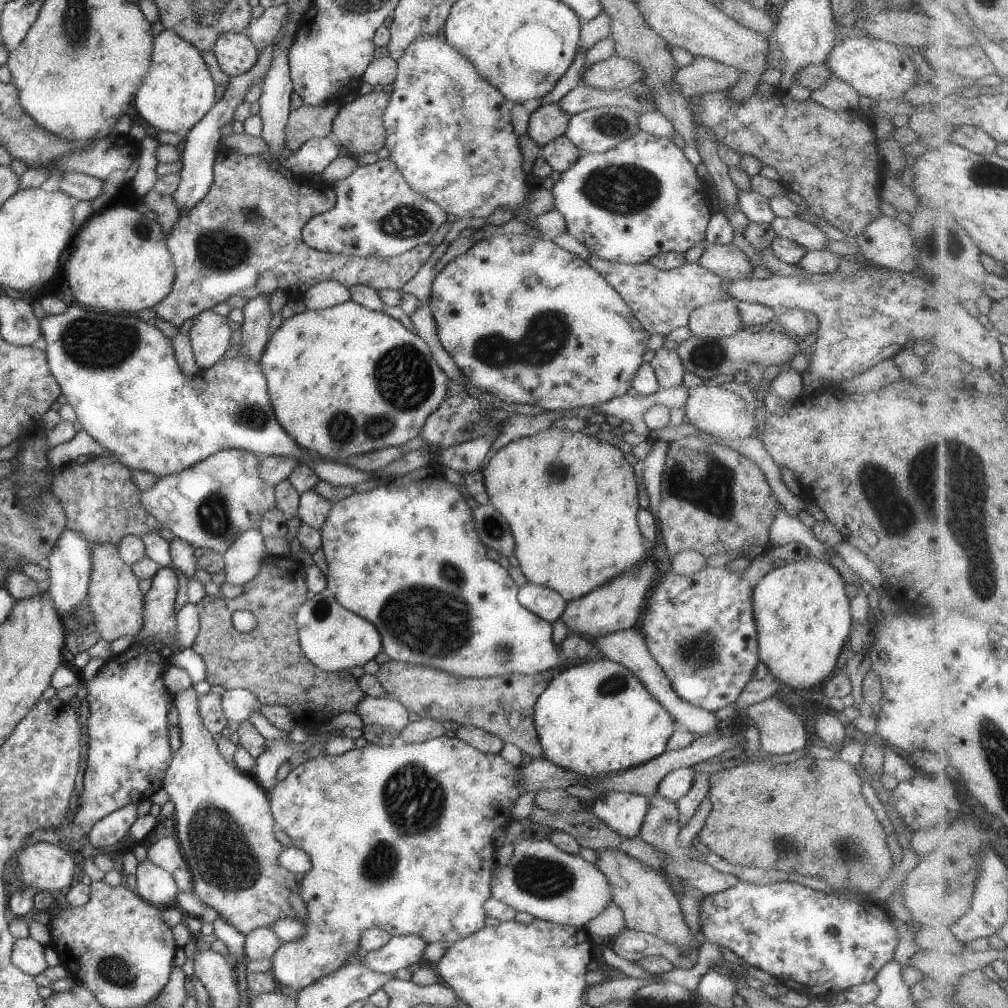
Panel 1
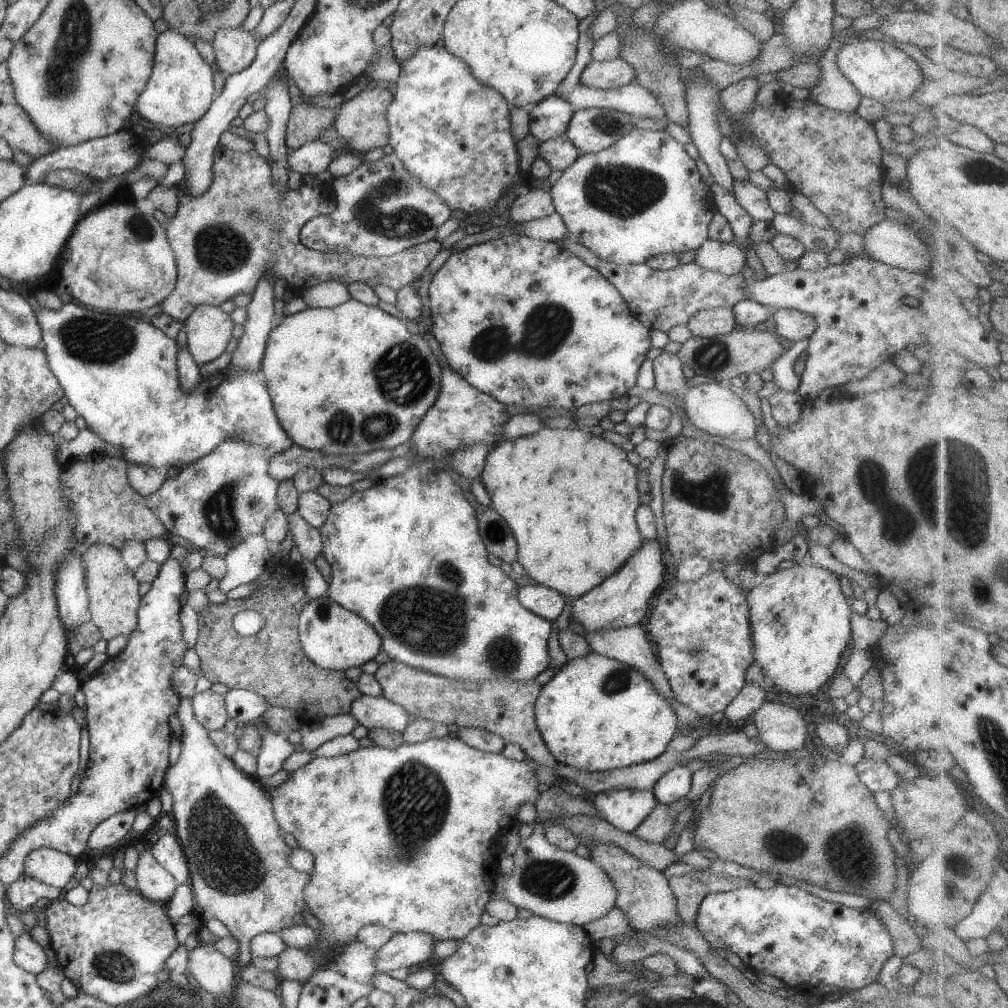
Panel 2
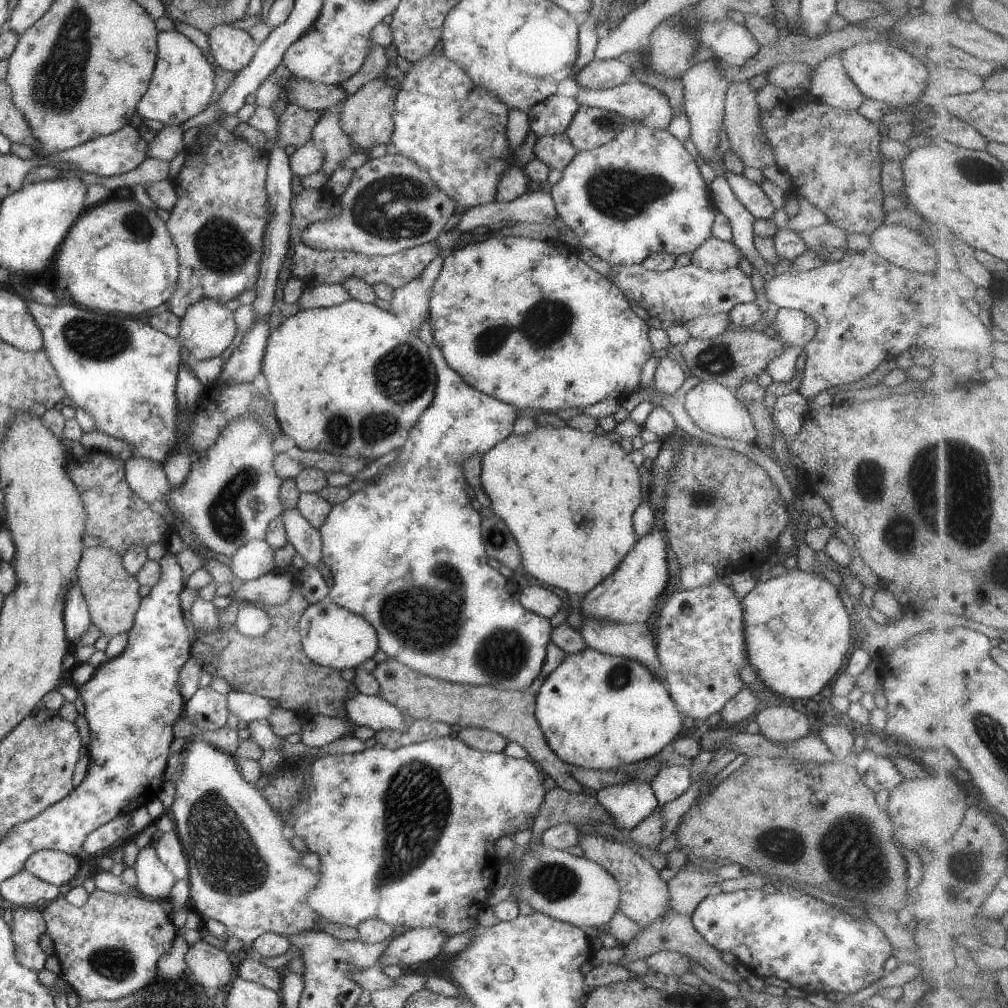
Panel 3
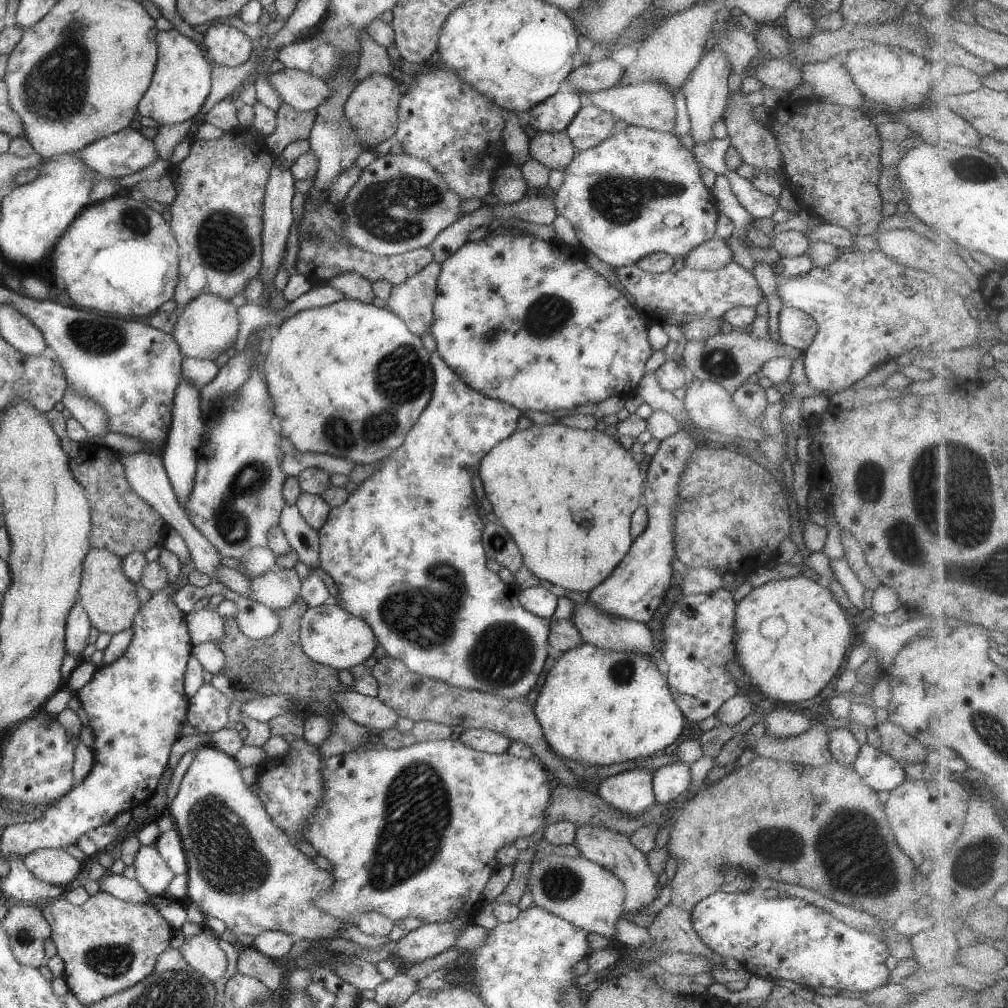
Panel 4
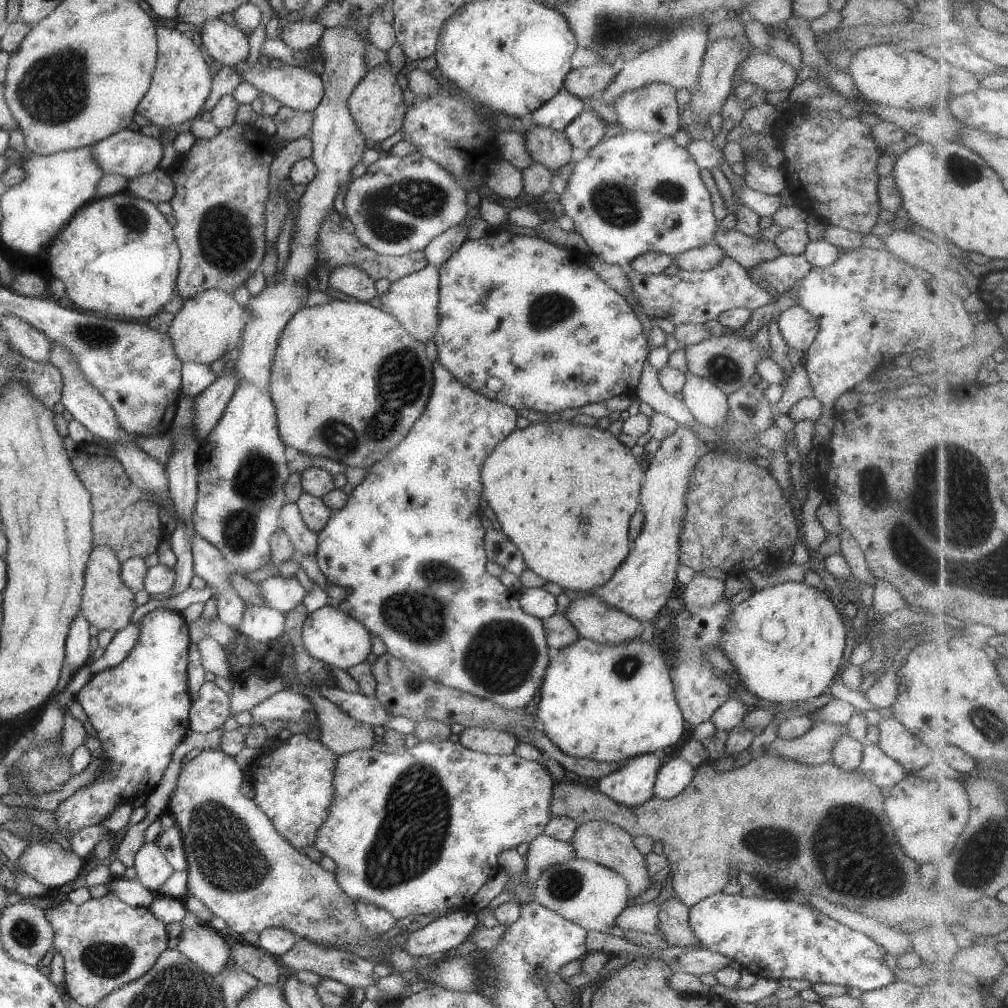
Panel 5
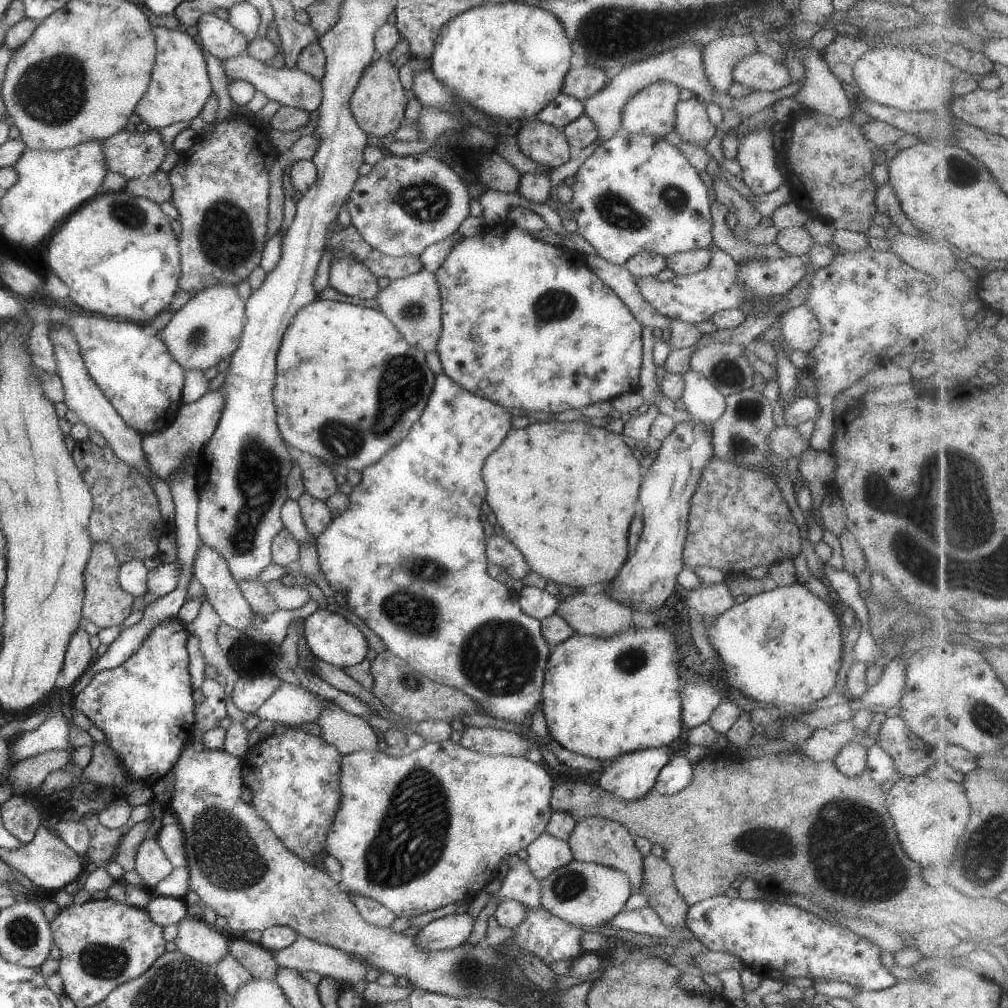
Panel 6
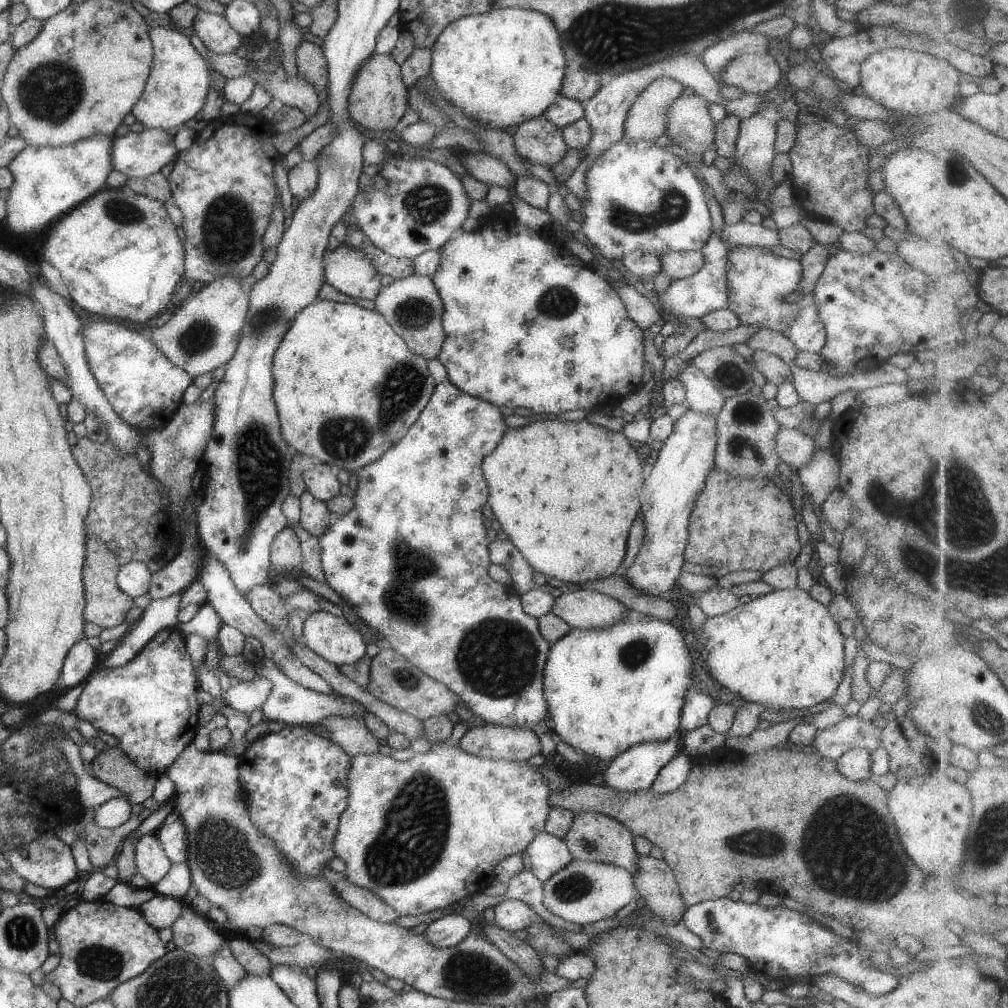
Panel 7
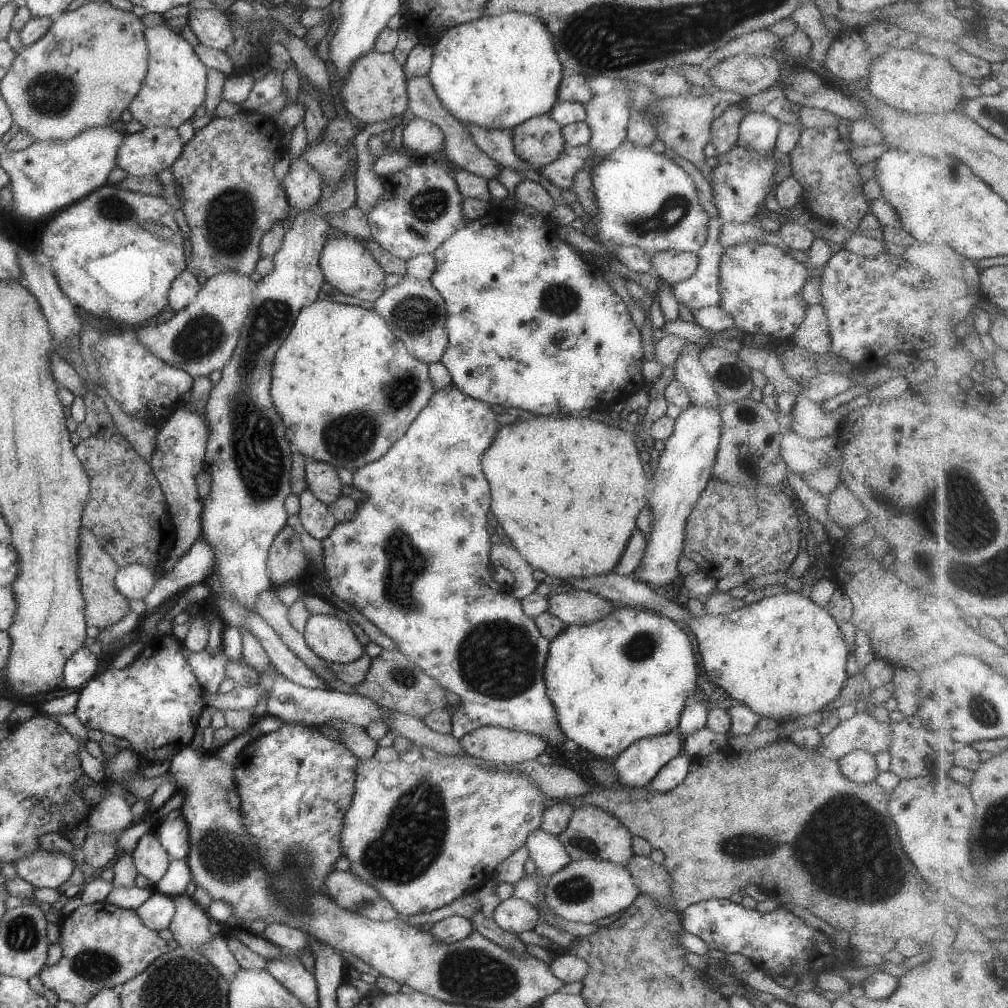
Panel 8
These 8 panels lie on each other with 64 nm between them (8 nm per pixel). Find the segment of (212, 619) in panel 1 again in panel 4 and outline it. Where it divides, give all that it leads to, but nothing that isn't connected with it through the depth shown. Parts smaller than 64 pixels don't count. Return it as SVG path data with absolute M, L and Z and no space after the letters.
M295 596L291 606L281 610L273 609L273 614L279 618L279 628L261 640L247 638L238 627L236 618L222 618L225 634L217 644L223 652L223 668L219 674L229 678L234 687L253 690L261 697L275 694L287 694L295 700L299 710L303 708L303 715L335 716L342 710L333 702L331 694L337 690L347 690L345 684L337 678L338 670L327 665L312 661L302 649L299 640L301 617L307 612L308 606Z

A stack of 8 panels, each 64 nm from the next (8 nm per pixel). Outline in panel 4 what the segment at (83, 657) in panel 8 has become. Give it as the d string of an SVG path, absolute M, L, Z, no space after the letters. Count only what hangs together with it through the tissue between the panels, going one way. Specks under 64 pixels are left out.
M75 602L67 612L65 621L64 644L65 652L78 664L81 662L81 652L87 646L90 622L85 610Z

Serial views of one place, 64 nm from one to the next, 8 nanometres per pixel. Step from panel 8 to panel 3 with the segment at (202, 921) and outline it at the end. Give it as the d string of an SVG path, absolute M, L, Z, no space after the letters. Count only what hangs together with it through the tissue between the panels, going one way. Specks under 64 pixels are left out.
M203 938L187 946L184 959L201 986L211 991L218 986L224 987L232 978L228 954L209 945Z

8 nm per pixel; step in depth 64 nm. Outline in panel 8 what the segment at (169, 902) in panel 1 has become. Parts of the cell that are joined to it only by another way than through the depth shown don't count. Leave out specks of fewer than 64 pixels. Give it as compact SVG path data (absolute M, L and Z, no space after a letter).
M150 831L137 839L130 853L136 871L145 876L152 886L165 874L171 860L156 835Z

